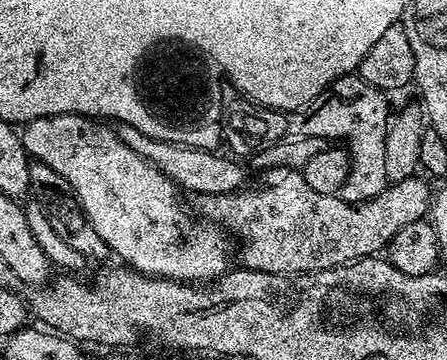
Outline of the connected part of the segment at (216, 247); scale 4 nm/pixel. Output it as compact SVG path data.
M49 115L25 124L20 134L26 154L33 162L48 165L48 169L56 169L56 173L60 173L60 177L72 185L80 205L84 205L88 221L92 221L92 229L100 233L104 245L108 245L115 256L119 255L122 258L119 260L125 266L142 275L195 285L205 285L231 270L231 236L217 223L190 219L191 212L186 212L178 200L179 188L168 177L164 177L160 169L146 163L140 153L132 153L132 149L128 149L128 145L116 137L113 126L88 119L84 115Z

